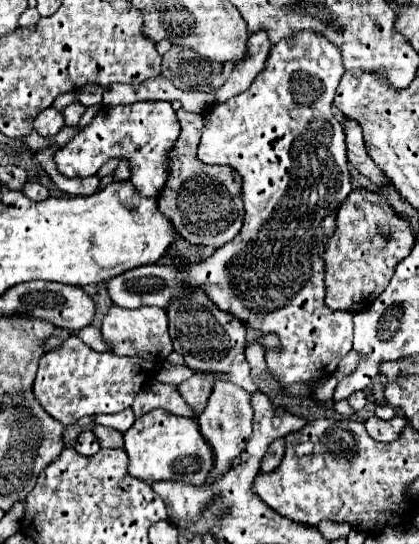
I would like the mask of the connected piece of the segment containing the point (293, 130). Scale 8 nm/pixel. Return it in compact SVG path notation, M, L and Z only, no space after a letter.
M311 29L299 31L271 47L263 71L243 95L229 99L223 105L213 105L203 113L205 127L199 143L199 159L203 163L227 163L241 173L245 203L243 229L233 241L225 243L199 263L155 263L125 271L111 279L109 295L115 305L125 309L137 309L143 305L167 309L169 303L181 297L185 287L197 287L217 309L249 325L255 333L275 333L279 337L279 347L265 349L265 363L283 387L327 379L335 373L339 361L351 351L353 341L353 313L331 311L325 305L323 283L323 247L335 231L339 205L351 193L345 133L343 125L331 111L335 89L343 73L345 67L339 47L327 41L321 33L315 35Z

